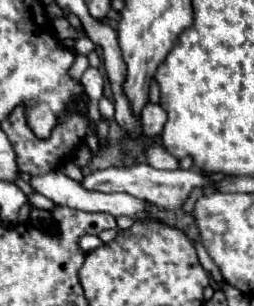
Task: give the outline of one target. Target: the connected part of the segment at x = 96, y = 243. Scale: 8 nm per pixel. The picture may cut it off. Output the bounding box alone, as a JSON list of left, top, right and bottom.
[79,235,105,253]

